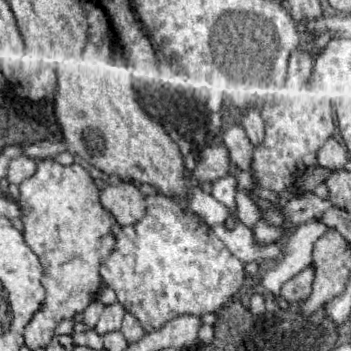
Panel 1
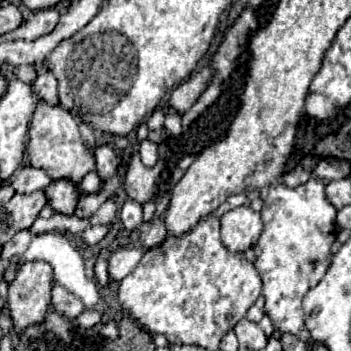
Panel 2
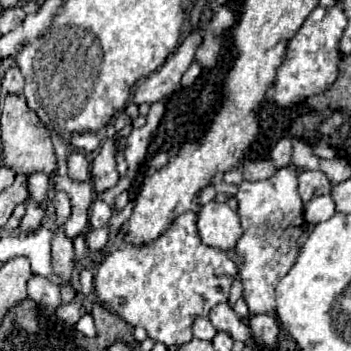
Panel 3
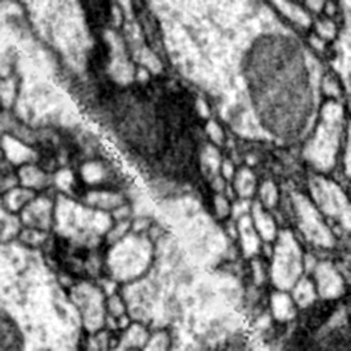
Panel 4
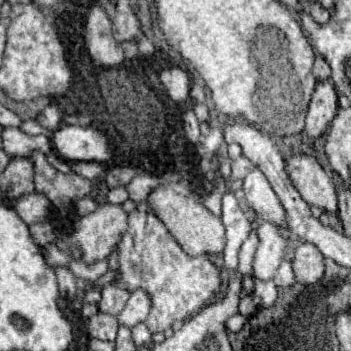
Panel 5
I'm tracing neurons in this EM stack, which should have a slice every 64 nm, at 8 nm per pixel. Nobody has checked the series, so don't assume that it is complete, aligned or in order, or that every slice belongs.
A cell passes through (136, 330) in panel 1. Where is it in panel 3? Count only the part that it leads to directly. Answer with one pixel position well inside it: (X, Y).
(202, 329)

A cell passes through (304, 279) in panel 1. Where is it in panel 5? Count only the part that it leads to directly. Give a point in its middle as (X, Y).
(286, 278)

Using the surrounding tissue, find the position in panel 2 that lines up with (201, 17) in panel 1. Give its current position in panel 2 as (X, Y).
(145, 40)

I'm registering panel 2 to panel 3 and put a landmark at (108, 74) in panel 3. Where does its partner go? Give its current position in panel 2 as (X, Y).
(139, 78)

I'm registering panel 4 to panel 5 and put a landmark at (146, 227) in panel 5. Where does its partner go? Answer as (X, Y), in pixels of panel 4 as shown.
(172, 254)

